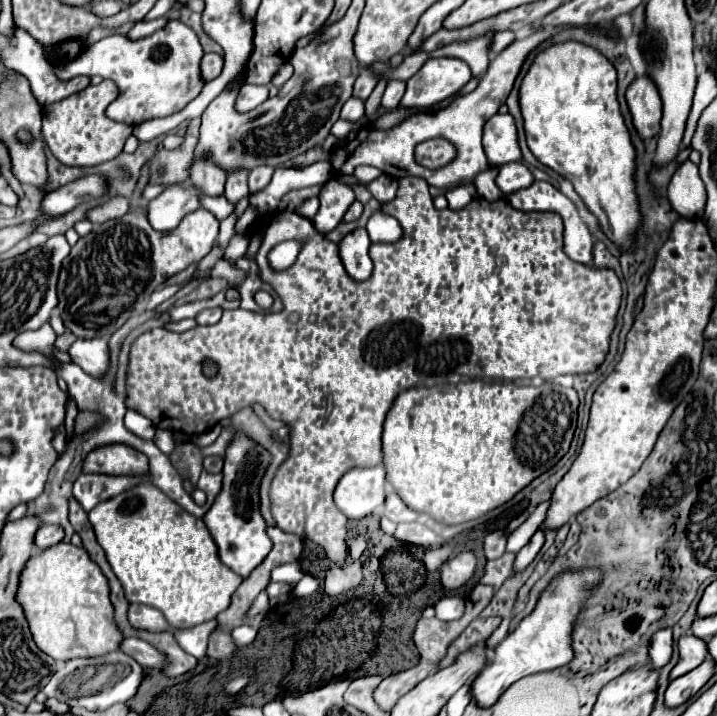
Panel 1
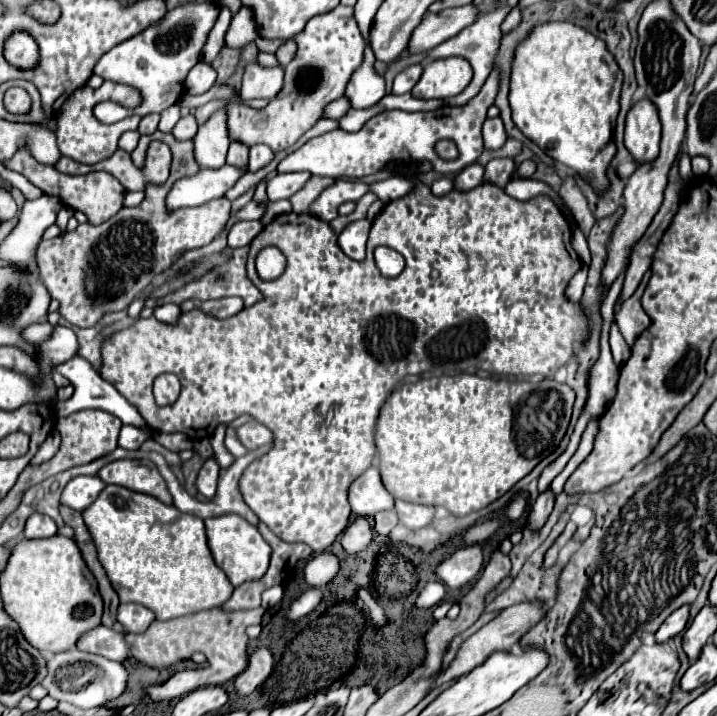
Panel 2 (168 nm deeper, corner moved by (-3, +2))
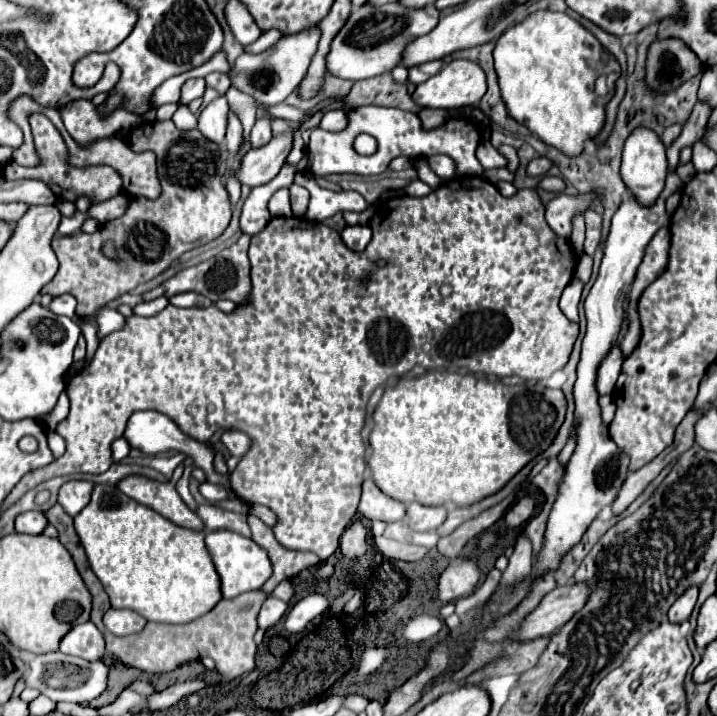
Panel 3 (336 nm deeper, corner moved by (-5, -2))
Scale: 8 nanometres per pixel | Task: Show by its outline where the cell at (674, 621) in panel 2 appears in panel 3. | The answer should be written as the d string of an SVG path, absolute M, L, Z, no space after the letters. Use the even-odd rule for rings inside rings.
M692 585L692 587L688 587L688 589L676 599L674 605L670 607L670 611L668 611L670 621L682 623L684 619L688 619L690 613L692 613L692 609L694 609L694 605L696 605L696 599L698 599L698 587Z

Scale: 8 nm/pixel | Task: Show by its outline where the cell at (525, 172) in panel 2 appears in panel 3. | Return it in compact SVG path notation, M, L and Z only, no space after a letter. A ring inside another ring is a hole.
M536 157L530 165L528 165L528 173L530 175L544 175L548 169L552 167L552 161L546 157Z

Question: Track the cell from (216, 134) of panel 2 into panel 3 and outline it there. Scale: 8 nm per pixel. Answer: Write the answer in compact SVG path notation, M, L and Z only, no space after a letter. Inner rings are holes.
M216 97L198 115L198 129L216 143L224 141L224 129L228 121L228 101L226 97Z

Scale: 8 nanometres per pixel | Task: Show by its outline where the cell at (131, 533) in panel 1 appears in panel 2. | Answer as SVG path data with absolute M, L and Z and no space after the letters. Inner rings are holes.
M106 485L98 499L84 509L84 521L122 603L142 603L156 613L156 619L166 621L222 607L230 599L234 585L214 563L200 517L178 513L152 495Z

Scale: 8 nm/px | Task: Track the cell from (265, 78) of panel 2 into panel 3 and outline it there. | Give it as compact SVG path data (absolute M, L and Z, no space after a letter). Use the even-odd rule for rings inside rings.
M312 25L312 27L308 27L300 33L282 35L274 47L270 47L270 49L258 53L258 55L242 53L226 75L232 83L232 87L236 87L238 91L254 97L256 101L260 101L264 105L278 105L306 77L312 55L318 49L318 41L320 41L320 27L318 25Z

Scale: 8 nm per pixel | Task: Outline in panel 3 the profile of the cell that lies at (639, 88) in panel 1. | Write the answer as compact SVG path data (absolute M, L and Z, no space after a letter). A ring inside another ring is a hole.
M636 129L632 137L628 137L622 153L622 167L620 167L620 177L628 191L636 197L640 205L652 207L656 199L660 197L664 183L668 175L668 163L666 163L666 147L662 145L660 137L654 135L650 129Z

